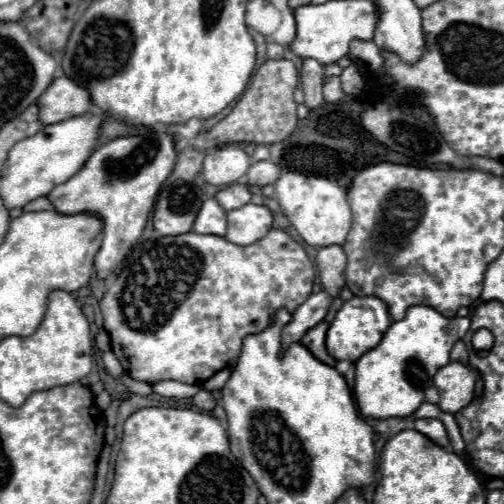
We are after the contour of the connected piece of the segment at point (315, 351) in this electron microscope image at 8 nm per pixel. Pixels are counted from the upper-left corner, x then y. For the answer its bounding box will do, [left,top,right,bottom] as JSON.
[301,322,337,366]

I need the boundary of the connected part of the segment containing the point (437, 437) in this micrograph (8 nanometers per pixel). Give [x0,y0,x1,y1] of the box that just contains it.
[413,418,449,446]

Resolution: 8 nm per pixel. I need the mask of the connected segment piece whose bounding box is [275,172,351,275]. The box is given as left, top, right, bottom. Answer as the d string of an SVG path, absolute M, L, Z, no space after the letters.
M285 172L275 182L275 198L281 206L285 218L293 224L297 234L315 248L305 248L308 256L314 263L315 274L319 275L317 268L317 252L323 246L343 244L345 236L351 228L351 208L345 198L345 190L336 180L329 180L325 176L305 176L301 172Z

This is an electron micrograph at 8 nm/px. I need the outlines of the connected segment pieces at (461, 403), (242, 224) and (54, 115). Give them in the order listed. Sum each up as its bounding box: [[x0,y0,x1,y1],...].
[[433,362,475,412],[225,204,273,246],[37,76,91,124]]

